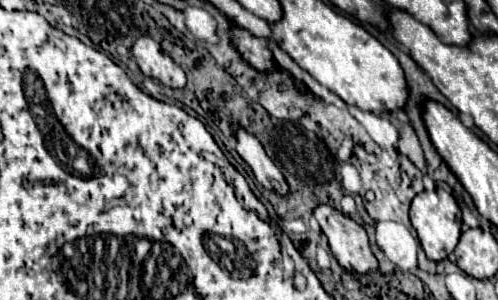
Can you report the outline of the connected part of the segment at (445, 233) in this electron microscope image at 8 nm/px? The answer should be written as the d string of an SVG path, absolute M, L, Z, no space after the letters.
M439 188L435 192L417 194L411 202L409 216L411 216L413 228L417 230L417 238L421 242L421 248L425 250L429 260L441 262L455 250L455 246L459 242L459 234L461 234L461 210L449 192Z

